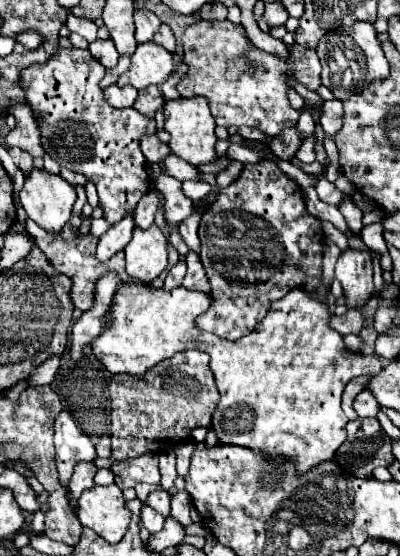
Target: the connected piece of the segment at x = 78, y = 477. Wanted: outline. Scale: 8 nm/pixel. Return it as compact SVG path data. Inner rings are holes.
M78 462L78 466L74 468L72 480L70 480L70 494L74 498L74 502L80 498L80 494L86 488L94 486L94 474L96 474L96 466L94 462Z

